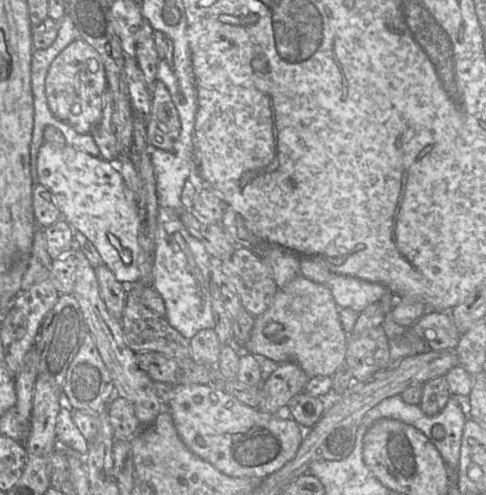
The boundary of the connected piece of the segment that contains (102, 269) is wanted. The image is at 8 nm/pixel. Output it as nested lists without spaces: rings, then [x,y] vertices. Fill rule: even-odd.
[[[102,264],[94,268],[99,284],[100,295],[109,312],[121,321],[122,312],[127,301],[127,289],[117,281],[111,270]]]

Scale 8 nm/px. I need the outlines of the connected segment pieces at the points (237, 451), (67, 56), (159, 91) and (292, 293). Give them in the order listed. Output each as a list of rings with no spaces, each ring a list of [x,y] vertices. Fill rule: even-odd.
[[[213,383],[174,386],[173,397],[165,409],[171,413],[177,433],[187,448],[231,477],[264,479],[293,459],[304,438],[301,426],[287,414],[269,414],[247,406],[234,396],[216,389]]]
[[[79,38],[53,60],[45,79],[45,94],[53,116],[80,134],[92,134],[103,113],[103,96],[108,88],[100,54]]]
[[[160,80],[152,87],[151,116],[146,124],[151,148],[171,151],[180,133],[180,121],[172,98]]]
[[[302,274],[295,277],[283,288],[278,288],[269,308],[254,320],[250,339],[245,349],[253,355],[261,355],[279,364],[293,362],[299,365],[309,378],[331,376],[345,363],[349,336],[340,321],[340,308],[337,306],[330,288],[312,282]]]

